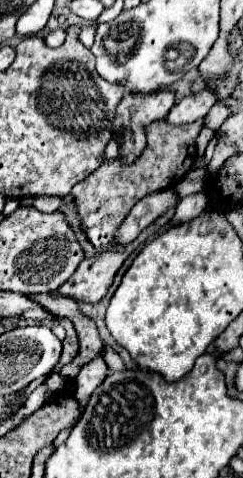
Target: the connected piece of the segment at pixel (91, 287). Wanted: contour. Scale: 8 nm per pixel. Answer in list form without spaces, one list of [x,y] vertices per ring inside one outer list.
[[[169,209],[165,215],[161,215],[161,219],[157,219],[153,225],[149,225],[133,243],[127,243],[127,245],[115,245],[115,247],[111,247],[111,249],[107,249],[107,251],[103,251],[103,253],[99,253],[99,261],[93,261],[93,257],[89,257],[89,259],[83,259],[81,261],[81,265],[77,267],[77,271],[73,273],[73,277],[69,277],[69,281],[65,281],[59,289],[57,289],[57,293],[59,295],[63,295],[63,297],[71,297],[71,299],[77,299],[77,301],[83,301],[83,303],[97,303],[97,301],[101,301],[103,297],[105,297],[105,293],[107,293],[107,289],[111,287],[111,283],[113,283],[113,277],[115,277],[115,273],[119,271],[119,267],[123,265],[123,261],[131,255],[131,251],[135,251],[145,239],[149,239],[149,237],[153,237],[153,233],[155,231],[159,231],[161,229],[161,225],[165,225],[171,217],[173,217],[173,211],[175,209]]]

